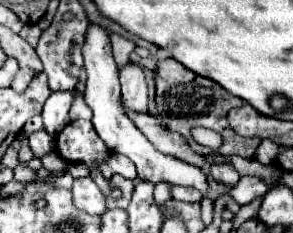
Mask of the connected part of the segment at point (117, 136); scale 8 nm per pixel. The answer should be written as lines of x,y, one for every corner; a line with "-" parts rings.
89,25
83,49
85,49
83,51
85,53
85,71
87,71
87,89
85,89
83,97
85,97
85,103
93,111
93,127
97,131
97,135
105,141
109,151
129,157
137,165
137,175
143,181
151,181
151,183
167,181
169,185
195,187
201,193
207,193
207,185
209,185
207,175
199,167
193,167
189,163
177,161
175,157
159,153
149,143
149,139
133,125
133,121
129,121
129,117
125,117
125,109
121,103
119,69
117,69
113,55
111,55
111,43
109,43
107,31
103,31
99,25

